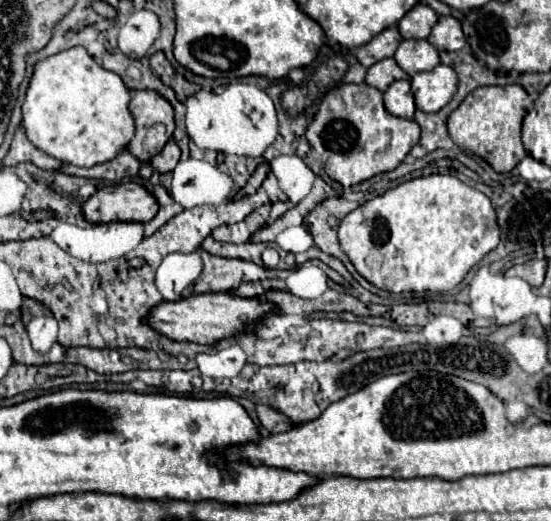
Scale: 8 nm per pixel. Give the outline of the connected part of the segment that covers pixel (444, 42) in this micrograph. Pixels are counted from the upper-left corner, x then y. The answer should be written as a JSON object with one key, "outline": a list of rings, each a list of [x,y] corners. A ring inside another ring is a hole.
{"outline":[[[439,16],[427,38],[437,50],[461,50],[465,46],[465,36],[461,24],[453,16]]]}

